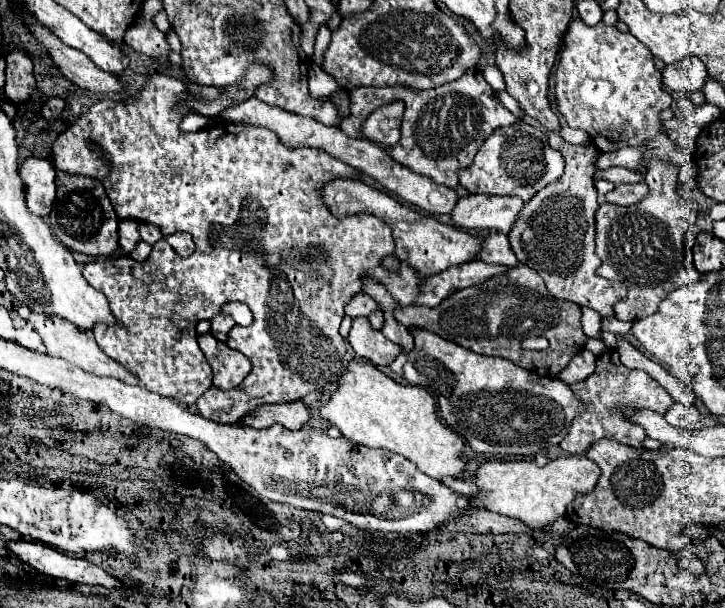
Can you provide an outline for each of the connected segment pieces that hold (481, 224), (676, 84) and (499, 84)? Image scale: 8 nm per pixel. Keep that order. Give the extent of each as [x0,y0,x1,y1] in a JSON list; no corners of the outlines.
[[450,194,524,232],[662,56,708,92],[484,66,506,92]]

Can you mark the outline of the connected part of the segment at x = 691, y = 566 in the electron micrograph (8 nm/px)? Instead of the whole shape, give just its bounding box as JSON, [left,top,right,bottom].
[676,556,704,572]

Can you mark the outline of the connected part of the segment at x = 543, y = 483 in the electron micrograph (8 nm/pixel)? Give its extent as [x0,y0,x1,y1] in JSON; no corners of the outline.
[470,456,600,530]

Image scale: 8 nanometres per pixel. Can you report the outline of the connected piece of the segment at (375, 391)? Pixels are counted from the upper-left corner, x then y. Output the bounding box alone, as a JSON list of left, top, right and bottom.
[320,360,464,480]

